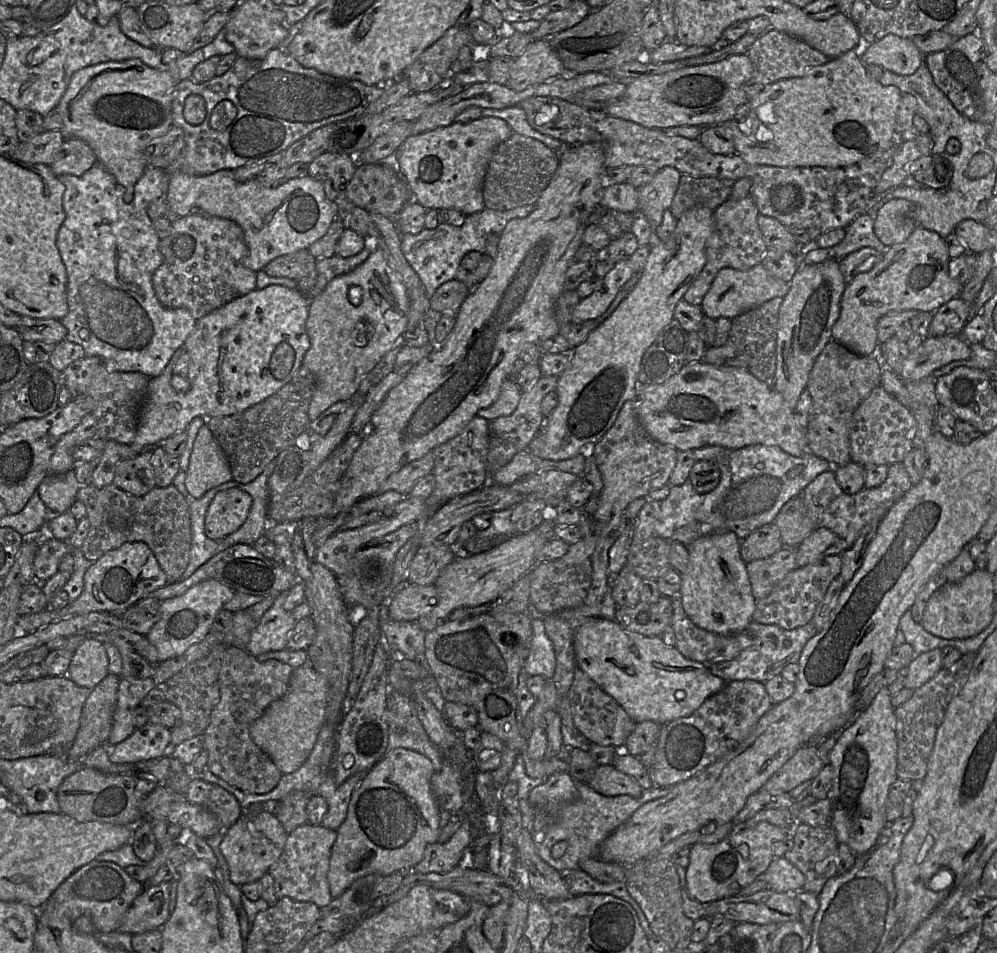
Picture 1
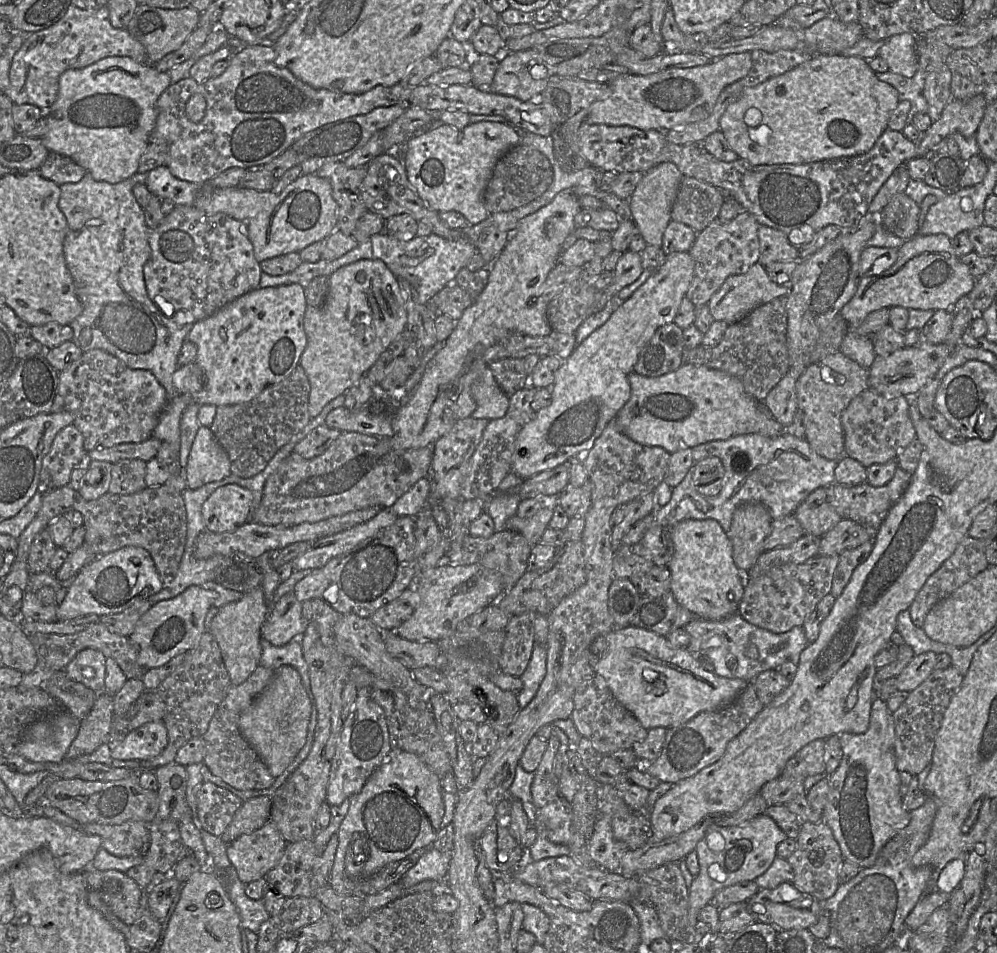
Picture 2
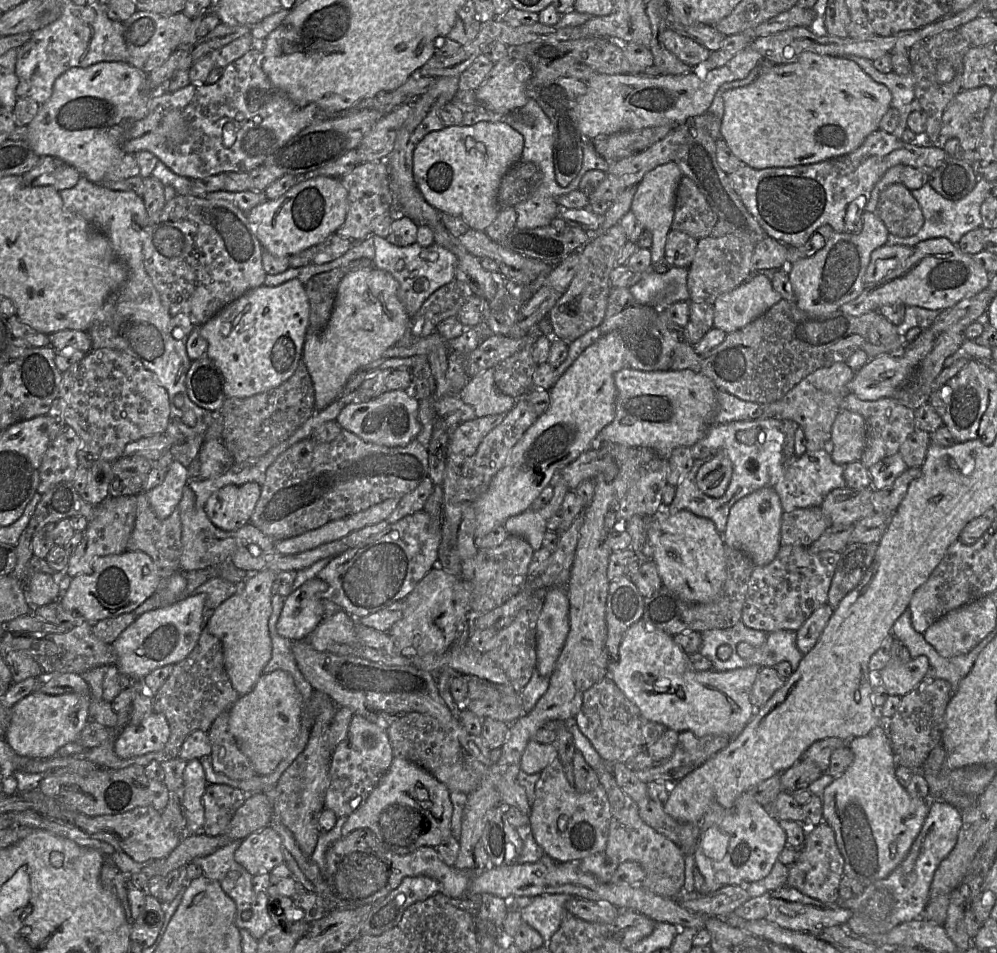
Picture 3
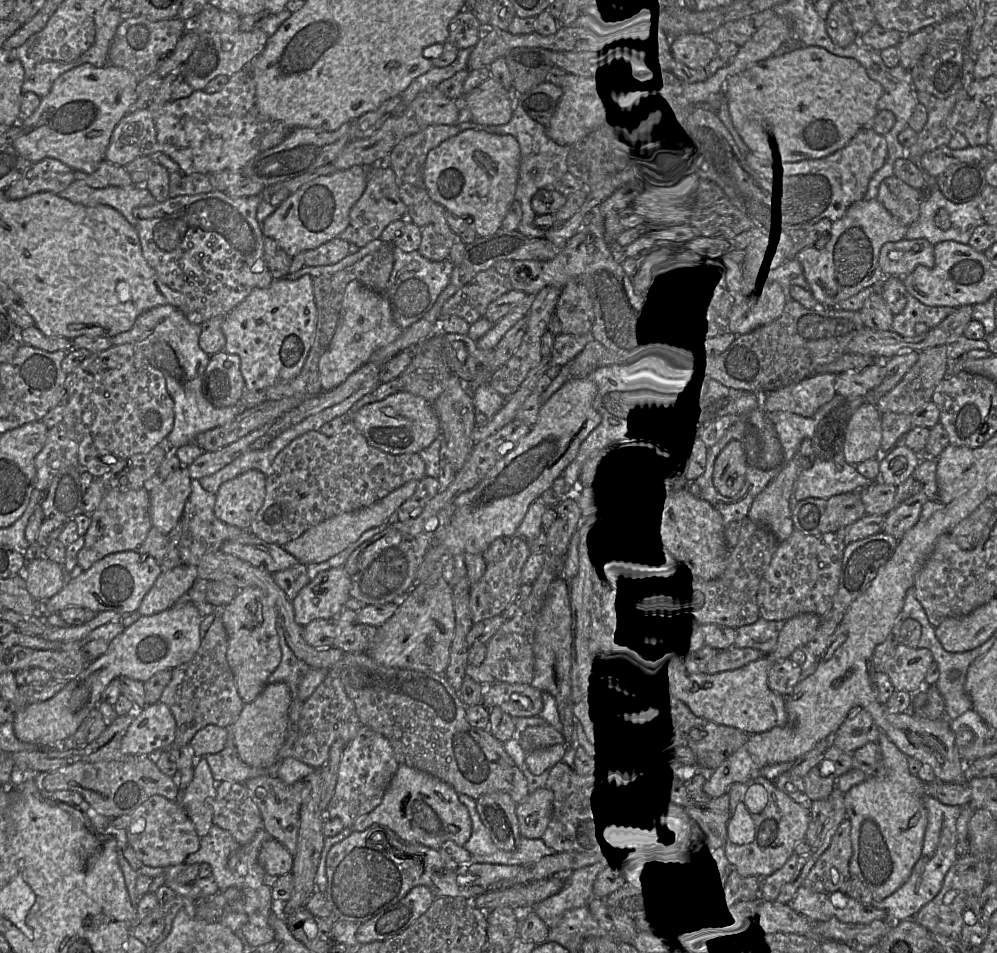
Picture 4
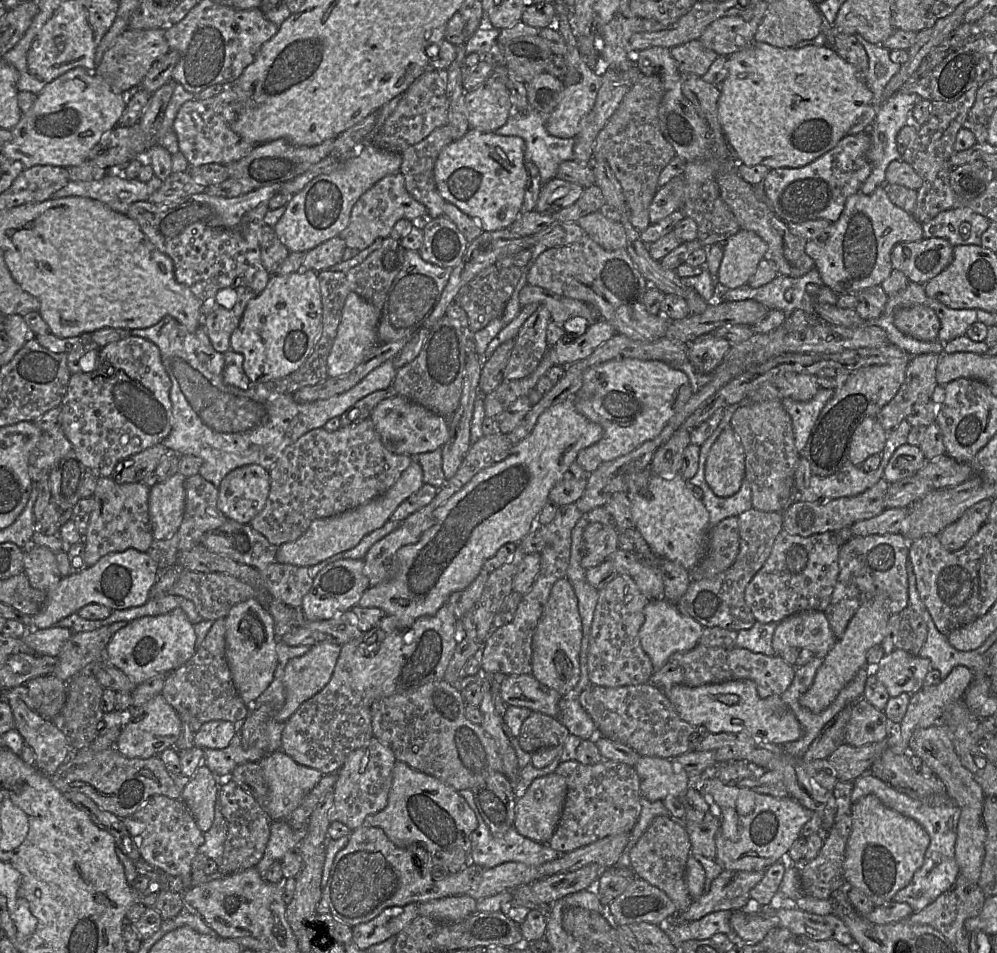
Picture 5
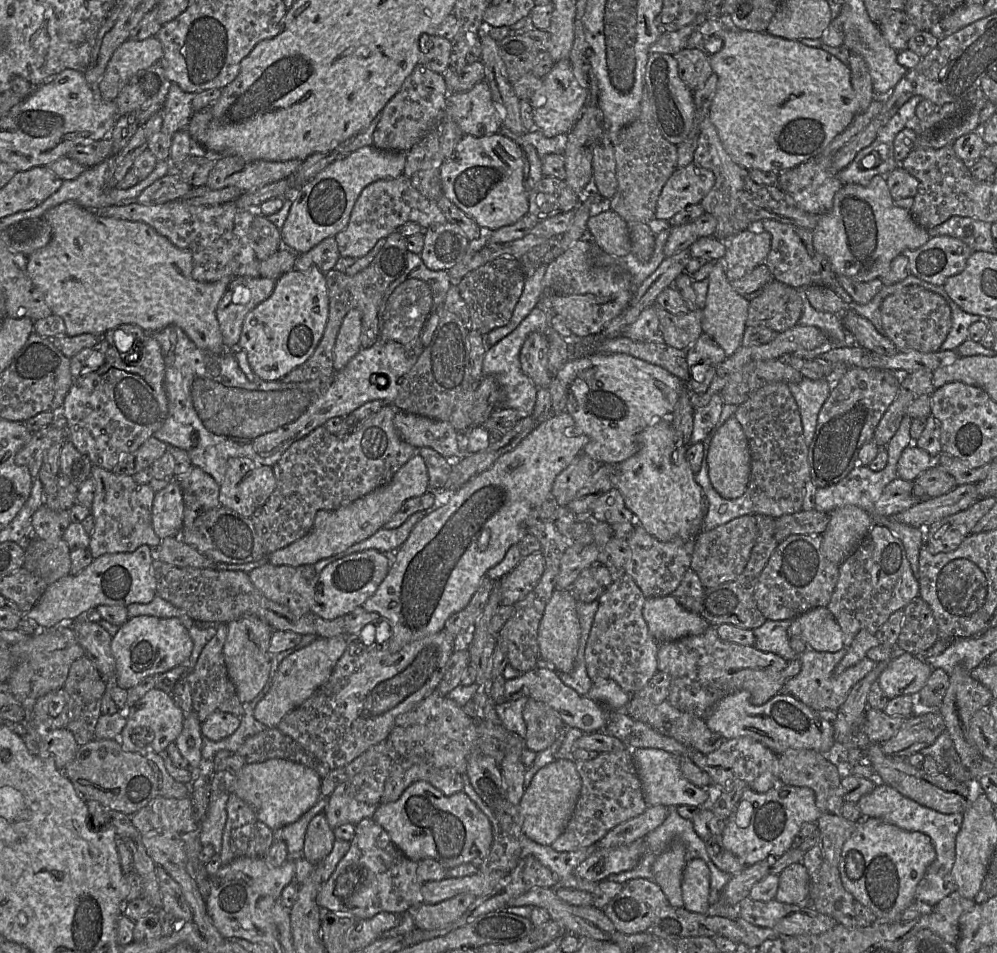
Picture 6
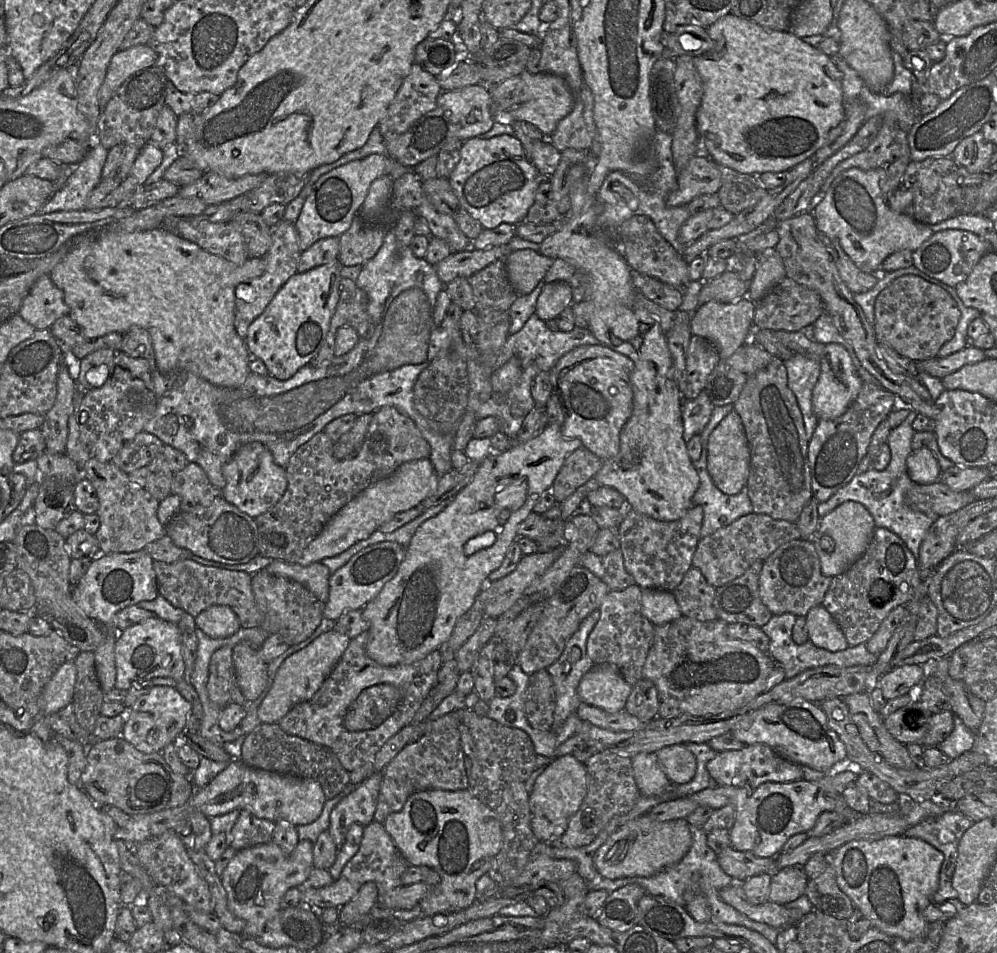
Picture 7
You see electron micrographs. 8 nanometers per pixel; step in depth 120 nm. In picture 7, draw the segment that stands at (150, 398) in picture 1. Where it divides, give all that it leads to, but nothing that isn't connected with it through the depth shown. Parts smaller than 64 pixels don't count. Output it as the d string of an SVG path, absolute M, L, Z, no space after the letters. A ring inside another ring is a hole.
M340 262L313 267L292 275L263 312L249 325L245 343L251 355L261 359L268 374L286 380L307 365L319 352L329 331L338 301Z

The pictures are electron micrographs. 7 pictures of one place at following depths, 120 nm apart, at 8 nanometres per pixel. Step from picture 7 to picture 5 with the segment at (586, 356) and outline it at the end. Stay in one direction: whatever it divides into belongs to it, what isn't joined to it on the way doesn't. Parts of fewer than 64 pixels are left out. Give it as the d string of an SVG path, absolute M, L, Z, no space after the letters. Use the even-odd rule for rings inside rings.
M625 358L589 368L583 375L580 390L574 395L574 404L580 414L601 425L604 433L597 443L579 452L576 462L592 473L602 463L656 438L692 395L688 376L662 361Z

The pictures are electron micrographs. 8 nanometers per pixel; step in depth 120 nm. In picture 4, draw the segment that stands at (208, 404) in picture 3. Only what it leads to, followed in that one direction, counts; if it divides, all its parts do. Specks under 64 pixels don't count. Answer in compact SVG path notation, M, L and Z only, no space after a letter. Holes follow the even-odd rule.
M224 350L211 355L202 375L202 387L205 398L217 408L238 403L245 391L239 356Z

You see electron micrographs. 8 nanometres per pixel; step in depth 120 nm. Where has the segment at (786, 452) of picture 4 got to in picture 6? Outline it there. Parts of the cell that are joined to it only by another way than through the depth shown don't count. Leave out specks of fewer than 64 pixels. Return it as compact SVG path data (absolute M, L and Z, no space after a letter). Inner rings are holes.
M806 377L798 383L788 383L800 411L805 443L812 442L819 412L831 393L833 385L826 379L812 380Z

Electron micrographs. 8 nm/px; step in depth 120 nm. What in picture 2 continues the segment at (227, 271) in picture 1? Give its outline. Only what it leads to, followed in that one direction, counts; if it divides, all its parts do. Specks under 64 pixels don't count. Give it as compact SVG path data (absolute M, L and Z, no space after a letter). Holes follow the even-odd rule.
M175 205L161 224L150 230L151 254L144 265L144 280L149 298L167 317L184 312L187 321L207 318L226 304L259 287L261 268L255 259L247 226L223 213L206 213L193 205Z

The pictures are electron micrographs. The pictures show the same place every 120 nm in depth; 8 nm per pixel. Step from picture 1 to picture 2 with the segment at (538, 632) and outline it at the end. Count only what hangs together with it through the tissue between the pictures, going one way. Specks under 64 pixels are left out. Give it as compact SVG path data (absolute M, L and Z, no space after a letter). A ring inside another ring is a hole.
M535 642L529 664L520 677L523 688L517 693L518 704L524 708L535 696L547 672L547 648Z

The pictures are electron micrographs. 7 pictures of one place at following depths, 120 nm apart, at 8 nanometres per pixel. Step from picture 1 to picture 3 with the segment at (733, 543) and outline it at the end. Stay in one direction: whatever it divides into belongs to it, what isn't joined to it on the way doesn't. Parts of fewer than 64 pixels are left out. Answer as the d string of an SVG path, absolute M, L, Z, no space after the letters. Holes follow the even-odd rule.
M688 510L676 513L662 511L650 517L653 519L649 524L649 540L662 584L688 602L713 602L720 594L727 576L723 534L717 531L712 520Z

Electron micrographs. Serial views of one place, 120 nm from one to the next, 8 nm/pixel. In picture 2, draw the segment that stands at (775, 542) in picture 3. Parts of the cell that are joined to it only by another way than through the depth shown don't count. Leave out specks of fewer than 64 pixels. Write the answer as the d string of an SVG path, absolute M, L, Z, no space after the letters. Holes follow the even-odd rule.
M746 502L734 511L727 535L732 543L734 563L742 574L765 552L763 545L771 532L772 521L762 503Z

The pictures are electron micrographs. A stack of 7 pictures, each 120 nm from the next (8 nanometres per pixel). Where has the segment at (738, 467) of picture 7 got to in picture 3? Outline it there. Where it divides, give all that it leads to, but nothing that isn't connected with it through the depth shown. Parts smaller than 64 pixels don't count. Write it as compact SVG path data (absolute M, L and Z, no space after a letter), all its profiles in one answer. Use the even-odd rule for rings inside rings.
M716 455L698 470L696 474L697 486L704 494L720 498L728 488L732 472L731 460L725 455Z

